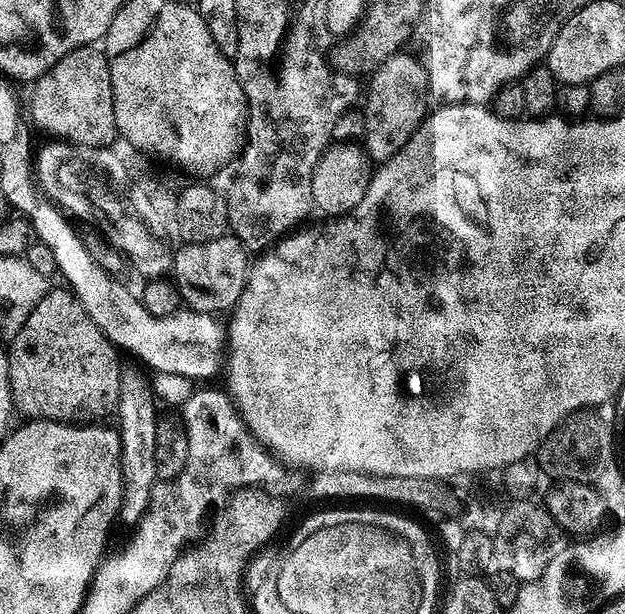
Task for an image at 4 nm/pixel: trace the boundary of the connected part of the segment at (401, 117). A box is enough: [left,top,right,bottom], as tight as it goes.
[362,51,429,163]

